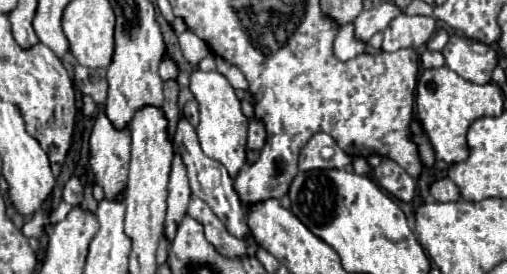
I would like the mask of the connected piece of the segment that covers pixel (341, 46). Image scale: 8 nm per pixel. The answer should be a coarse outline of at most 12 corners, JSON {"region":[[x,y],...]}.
{"region":[[353,24],[337,30],[333,52],[343,62],[361,54],[365,44],[355,40]]}

